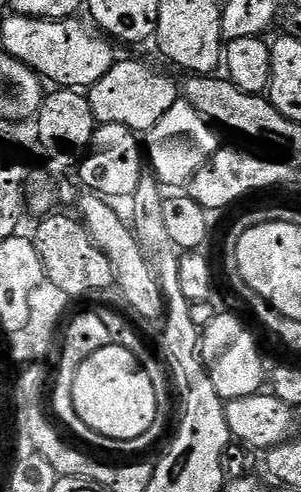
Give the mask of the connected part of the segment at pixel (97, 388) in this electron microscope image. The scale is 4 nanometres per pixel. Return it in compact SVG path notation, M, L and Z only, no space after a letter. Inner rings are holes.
M112 343L101 346L99 351L95 351L95 355L88 357L79 367L73 384L73 402L79 419L83 419L83 423L91 431L107 435L107 439L119 439L123 443L140 442L151 423L156 421L155 389L147 371L131 350Z

